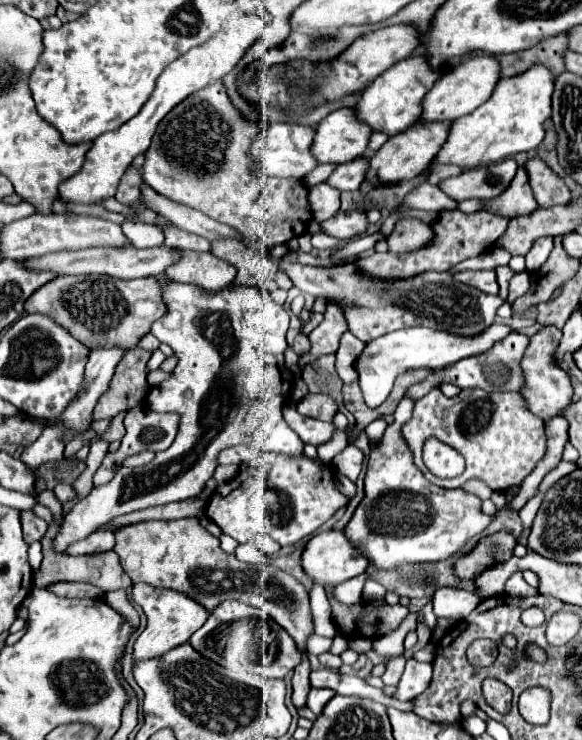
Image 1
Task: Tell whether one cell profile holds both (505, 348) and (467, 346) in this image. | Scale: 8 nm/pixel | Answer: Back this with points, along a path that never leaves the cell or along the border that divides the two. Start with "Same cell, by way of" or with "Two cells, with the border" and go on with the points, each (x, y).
Two cells, with the border (433, 371), (445, 369), (455, 362), (465, 360), (466, 357), (485, 353), (492, 345), (495, 345), (496, 341), (504, 339), (511, 331)

